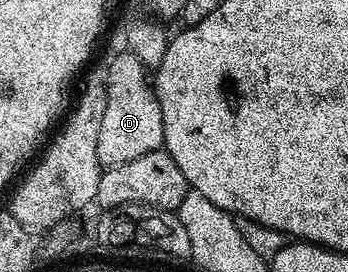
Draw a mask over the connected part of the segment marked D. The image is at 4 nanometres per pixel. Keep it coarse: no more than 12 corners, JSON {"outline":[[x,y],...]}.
{"outline":[[129,52],[104,66],[98,165],[164,146],[148,67]]}

